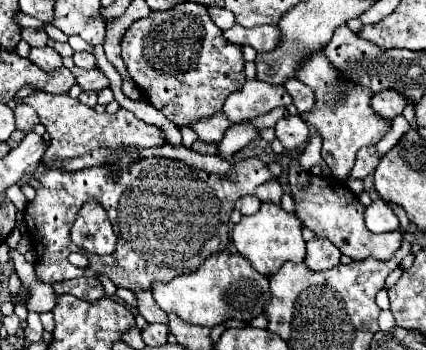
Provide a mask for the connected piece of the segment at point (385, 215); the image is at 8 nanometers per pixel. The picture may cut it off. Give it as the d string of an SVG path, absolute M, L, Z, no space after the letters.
M376 198L364 212L364 220L370 232L392 232L398 230L398 218L392 212L388 204L384 204L380 198Z

